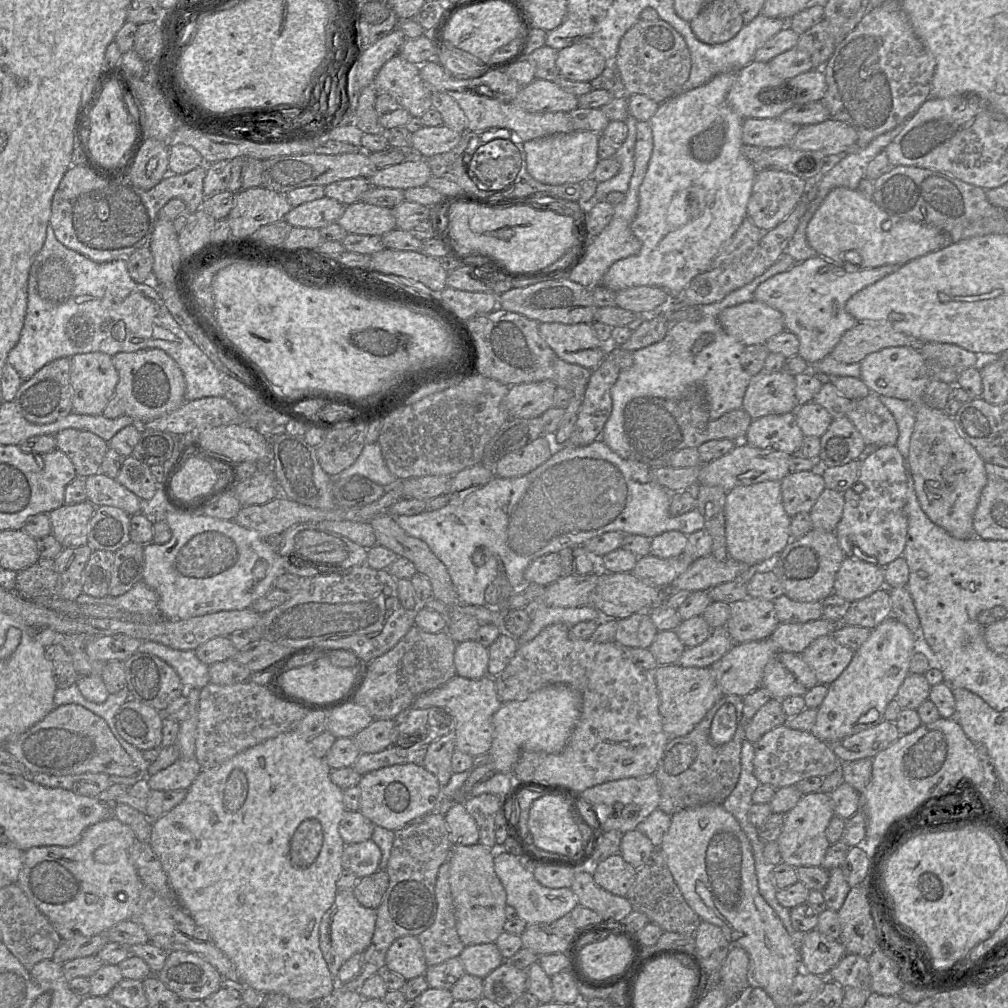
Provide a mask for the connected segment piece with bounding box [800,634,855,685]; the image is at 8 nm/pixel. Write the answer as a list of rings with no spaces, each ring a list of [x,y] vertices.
[[[828,634],[818,637],[800,655],[815,673],[818,683],[830,685],[846,669],[854,653]]]

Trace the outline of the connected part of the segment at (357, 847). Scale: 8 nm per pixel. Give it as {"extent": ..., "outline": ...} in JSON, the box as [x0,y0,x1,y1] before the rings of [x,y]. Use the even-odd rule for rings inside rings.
{"extent":[342,839,381,879],"outline":[[[371,839],[346,845],[342,854],[343,869],[351,871],[358,879],[375,873],[380,860],[381,851]]]}

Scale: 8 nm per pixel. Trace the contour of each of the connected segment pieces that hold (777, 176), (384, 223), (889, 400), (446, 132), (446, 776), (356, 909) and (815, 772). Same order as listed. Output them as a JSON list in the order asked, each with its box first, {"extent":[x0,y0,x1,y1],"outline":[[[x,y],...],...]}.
[{"extent":[747,170,806,232],"outline":[[[759,170],[747,203],[747,216],[758,228],[768,232],[789,216],[805,188],[806,180],[793,173]]]},{"extent":[338,201,396,235],"outline":[[[357,201],[345,207],[338,219],[349,234],[382,235],[396,228],[393,209]]]},{"extent":[879,396,915,460],"outline":[[[879,396],[881,402],[893,415],[899,431],[895,446],[907,460],[910,449],[911,436],[915,425],[915,409],[911,402],[893,397]]]},{"extent":[412,125,462,157],"outline":[[[446,125],[423,126],[412,133],[412,147],[424,157],[442,154],[458,145],[462,133],[454,131]]]},{"extent":[422,732,454,787],"outline":[[[454,732],[444,735],[428,745],[422,766],[436,776],[441,787],[447,785],[453,774],[451,759],[454,750]]]},{"extent":[319,890,377,982],"outline":[[[338,890],[333,905],[320,922],[319,946],[333,979],[337,982],[341,966],[354,954],[363,953],[371,943],[377,909],[362,906],[352,890]]]},{"extent":[753,725,841,788],"outline":[[[779,725],[766,732],[754,745],[753,774],[760,784],[782,788],[794,786],[812,777],[825,777],[841,766],[841,761],[827,742],[816,738],[810,731],[801,731]]]}]

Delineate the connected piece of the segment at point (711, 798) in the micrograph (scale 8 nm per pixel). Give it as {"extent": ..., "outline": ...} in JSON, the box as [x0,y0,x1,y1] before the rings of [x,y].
{"extent":[654,695,746,815],"outline":[[[723,695],[691,732],[670,738],[654,772],[660,787],[659,810],[672,815],[691,807],[721,804],[729,796],[741,772],[740,756],[746,730],[743,707],[743,698],[740,696]]]}

